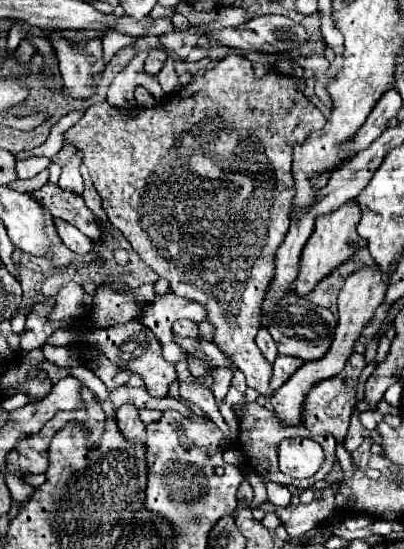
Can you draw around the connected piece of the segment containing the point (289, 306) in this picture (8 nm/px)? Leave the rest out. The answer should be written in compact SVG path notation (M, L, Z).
M289 294L289 298L285 298L285 302L281 302L281 306L277 306L277 310L273 310L267 330L273 336L273 340L277 342L279 354L297 356L297 358L309 362L309 360L321 358L329 350L329 346L333 342L335 326L337 326L337 320L331 314L331 310L315 306L307 298Z

